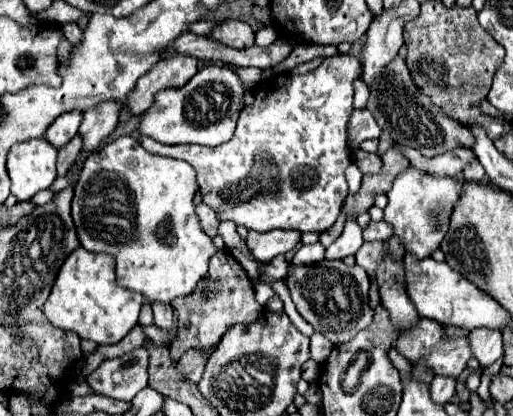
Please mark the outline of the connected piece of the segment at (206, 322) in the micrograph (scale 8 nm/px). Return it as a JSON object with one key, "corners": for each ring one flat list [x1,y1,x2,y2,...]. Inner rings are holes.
{"corners":[[226,248,218,250,210,258,208,276,198,284,196,292,192,292,190,296,174,298,172,308,178,312,178,324,180,324,178,338,170,346,170,358,174,362,190,348,206,350,206,352,214,350,230,326,234,326,238,322,242,322,242,324,256,322,264,310,254,298,252,280,246,276,244,268,230,256,230,252]]}

